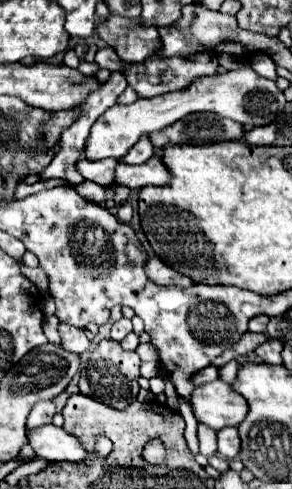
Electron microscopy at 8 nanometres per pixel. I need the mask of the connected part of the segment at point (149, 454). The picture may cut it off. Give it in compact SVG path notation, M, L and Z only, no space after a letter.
M155 438L155 440L151 440L151 442L145 446L145 452L143 452L145 460L149 460L149 462L153 462L153 464L161 462L163 454L165 454L165 450L163 450L163 444L161 444L157 438Z

